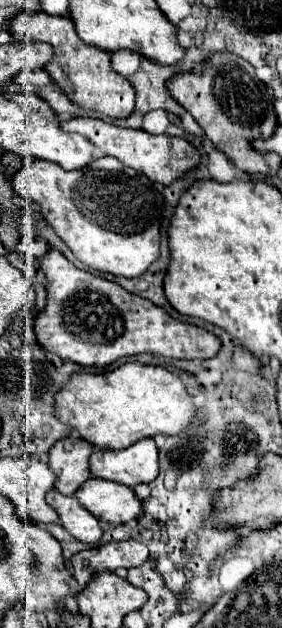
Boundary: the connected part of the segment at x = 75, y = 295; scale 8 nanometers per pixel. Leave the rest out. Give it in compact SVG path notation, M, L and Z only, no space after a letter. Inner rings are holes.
M50 248L42 258L42 270L48 280L48 286L46 286L48 296L46 296L44 310L38 312L34 318L34 334L38 344L44 350L54 352L62 360L72 360L80 366L104 368L122 356L134 356L142 352L158 354L166 358L178 358L178 360L206 360L216 356L220 350L220 340L212 332L188 322L180 322L172 318L166 310L160 310L156 304L144 298L136 298L134 294L128 294L128 290L124 290L122 286L102 276L94 276L86 270L76 268L72 262L64 258L62 252L54 248Z

